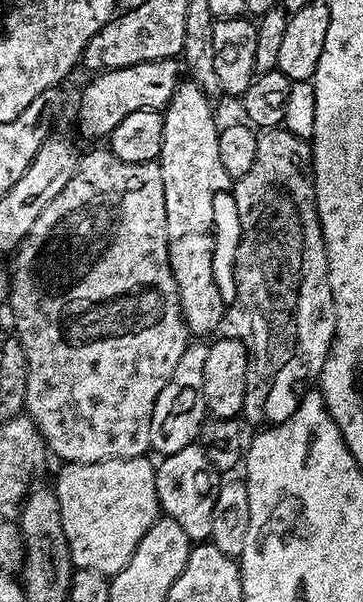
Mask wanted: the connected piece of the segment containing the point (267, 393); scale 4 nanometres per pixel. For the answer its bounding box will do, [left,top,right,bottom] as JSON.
[233,125,335,425]

